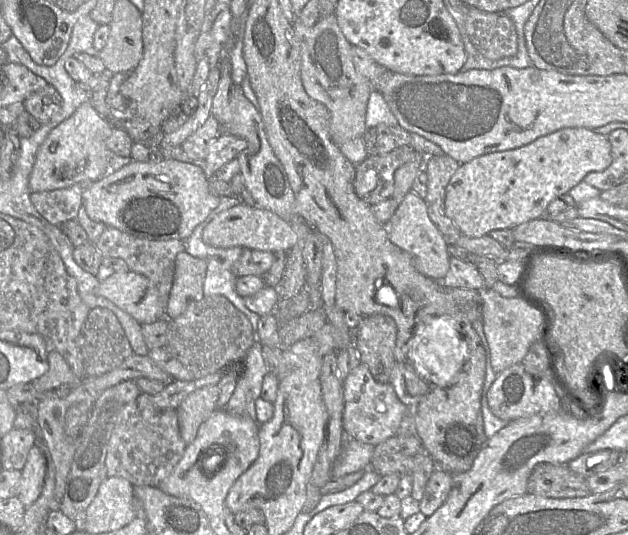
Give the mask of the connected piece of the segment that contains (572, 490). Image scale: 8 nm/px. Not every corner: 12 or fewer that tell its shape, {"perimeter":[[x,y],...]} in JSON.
{"perimeter":[[538,463],[527,493],[549,498],[585,497],[586,478],[567,465]]}

